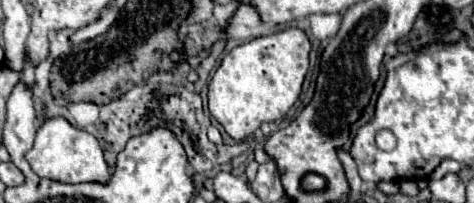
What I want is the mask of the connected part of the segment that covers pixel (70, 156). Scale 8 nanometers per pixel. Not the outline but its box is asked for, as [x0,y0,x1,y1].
[25,116,109,184]

